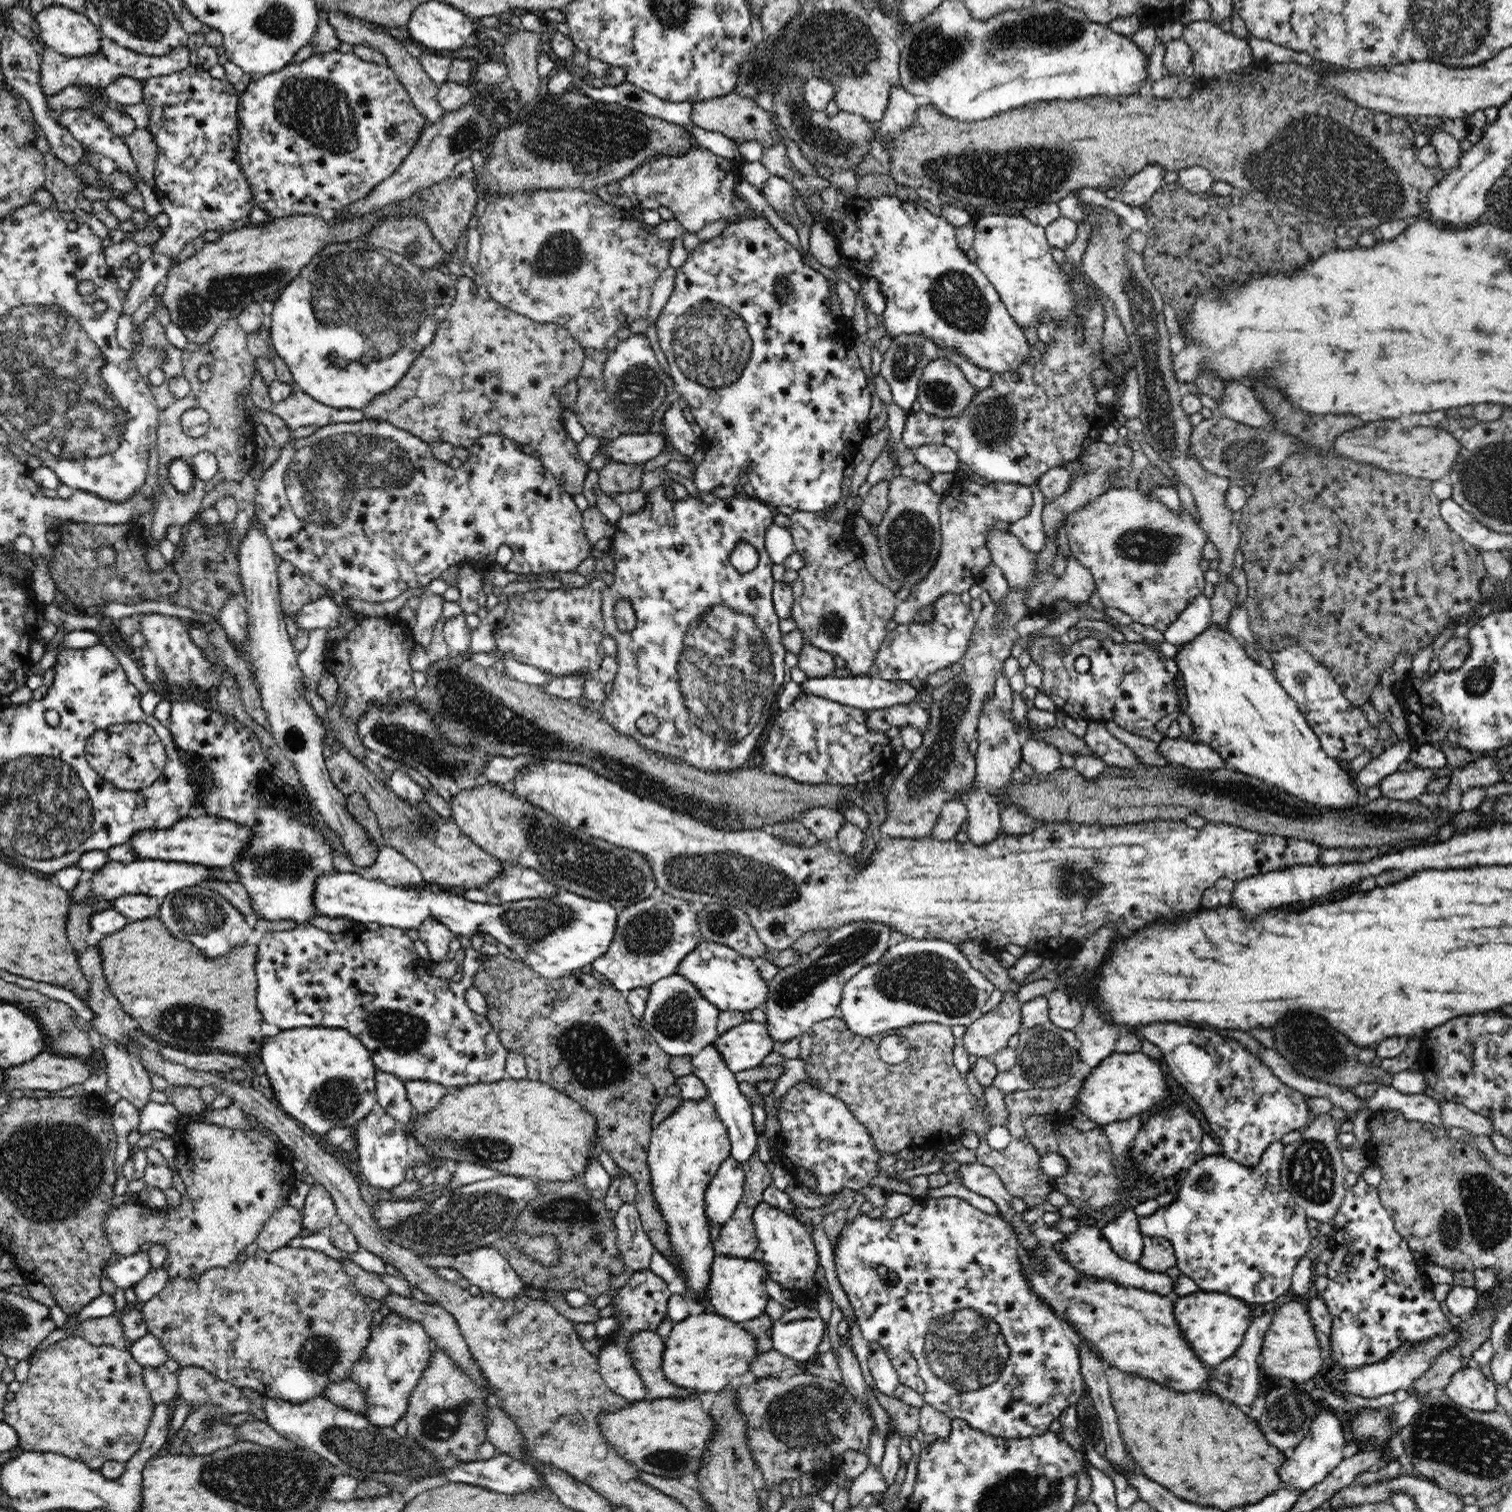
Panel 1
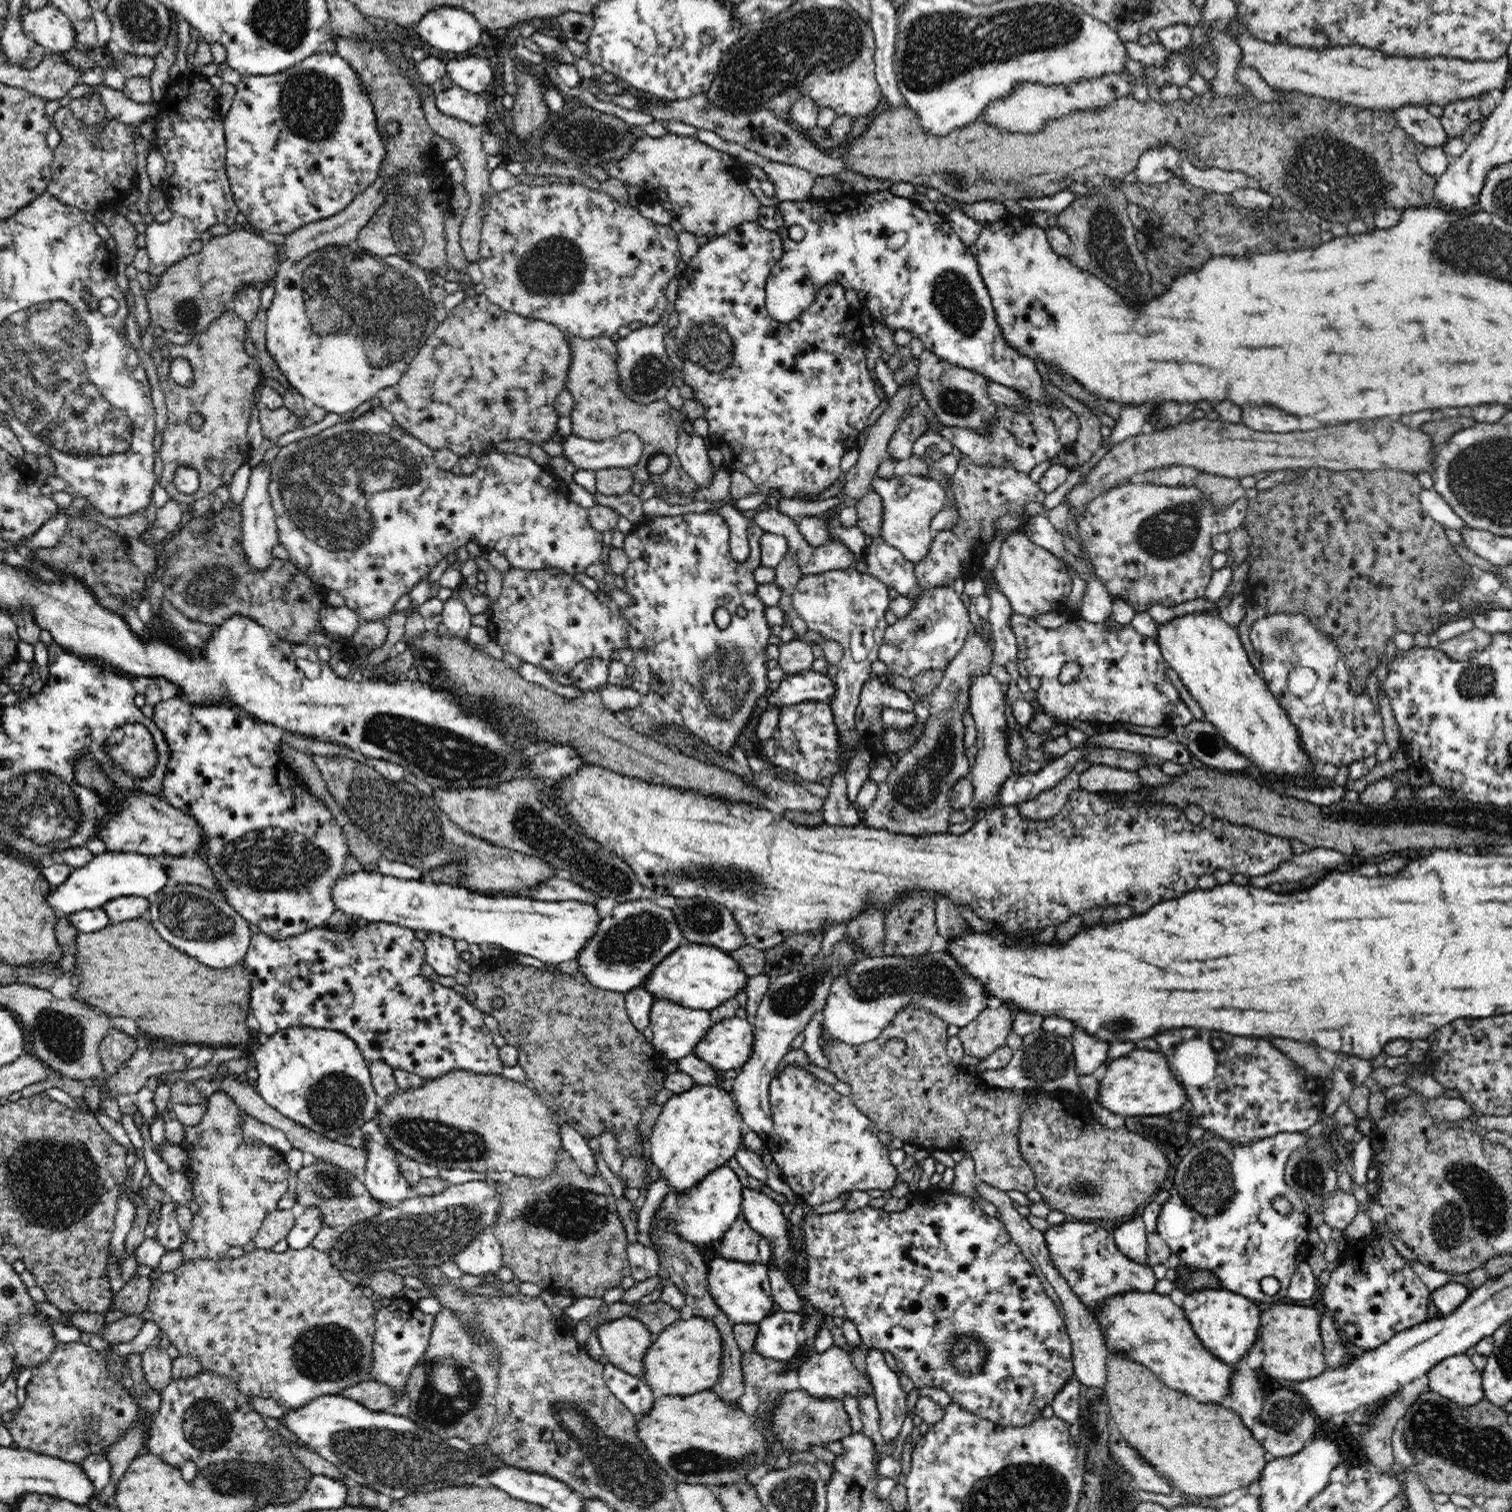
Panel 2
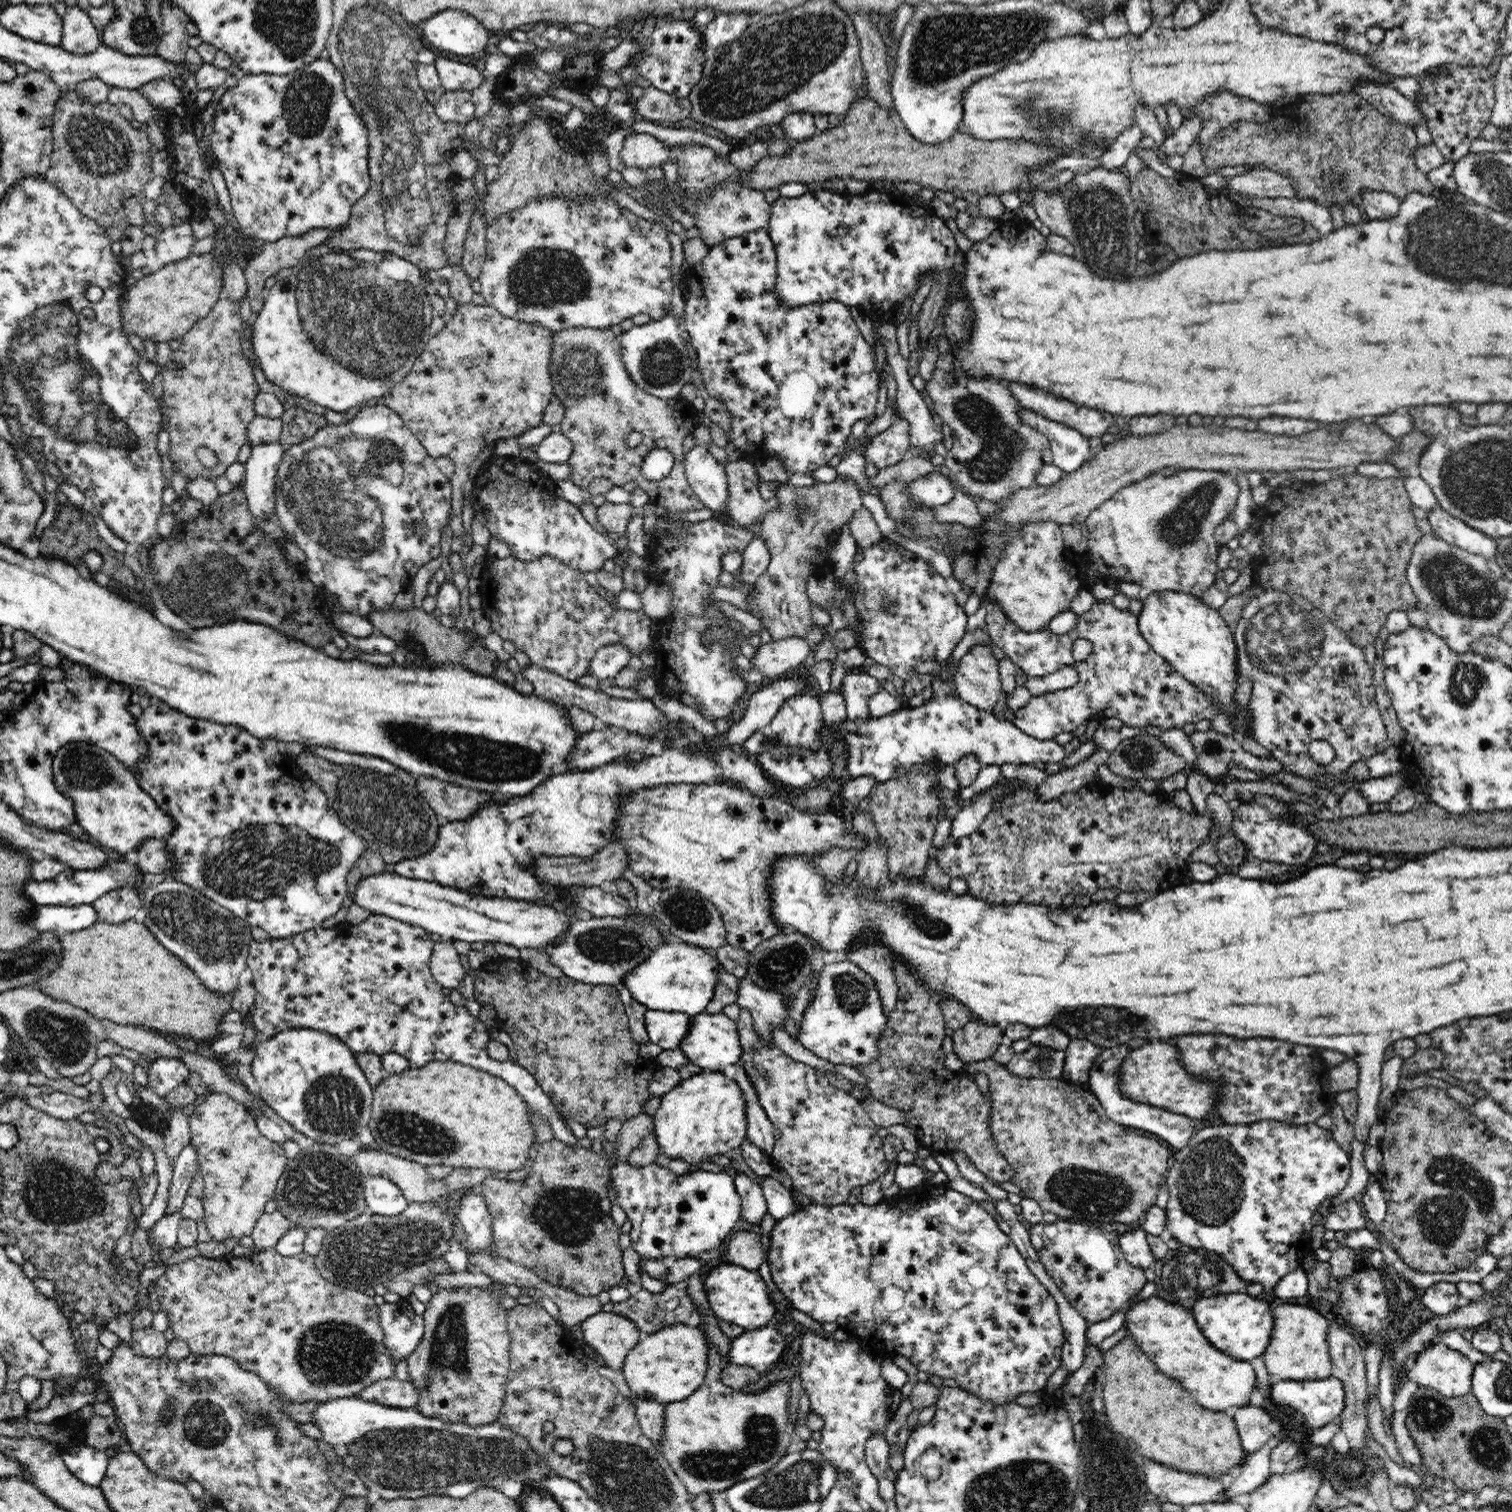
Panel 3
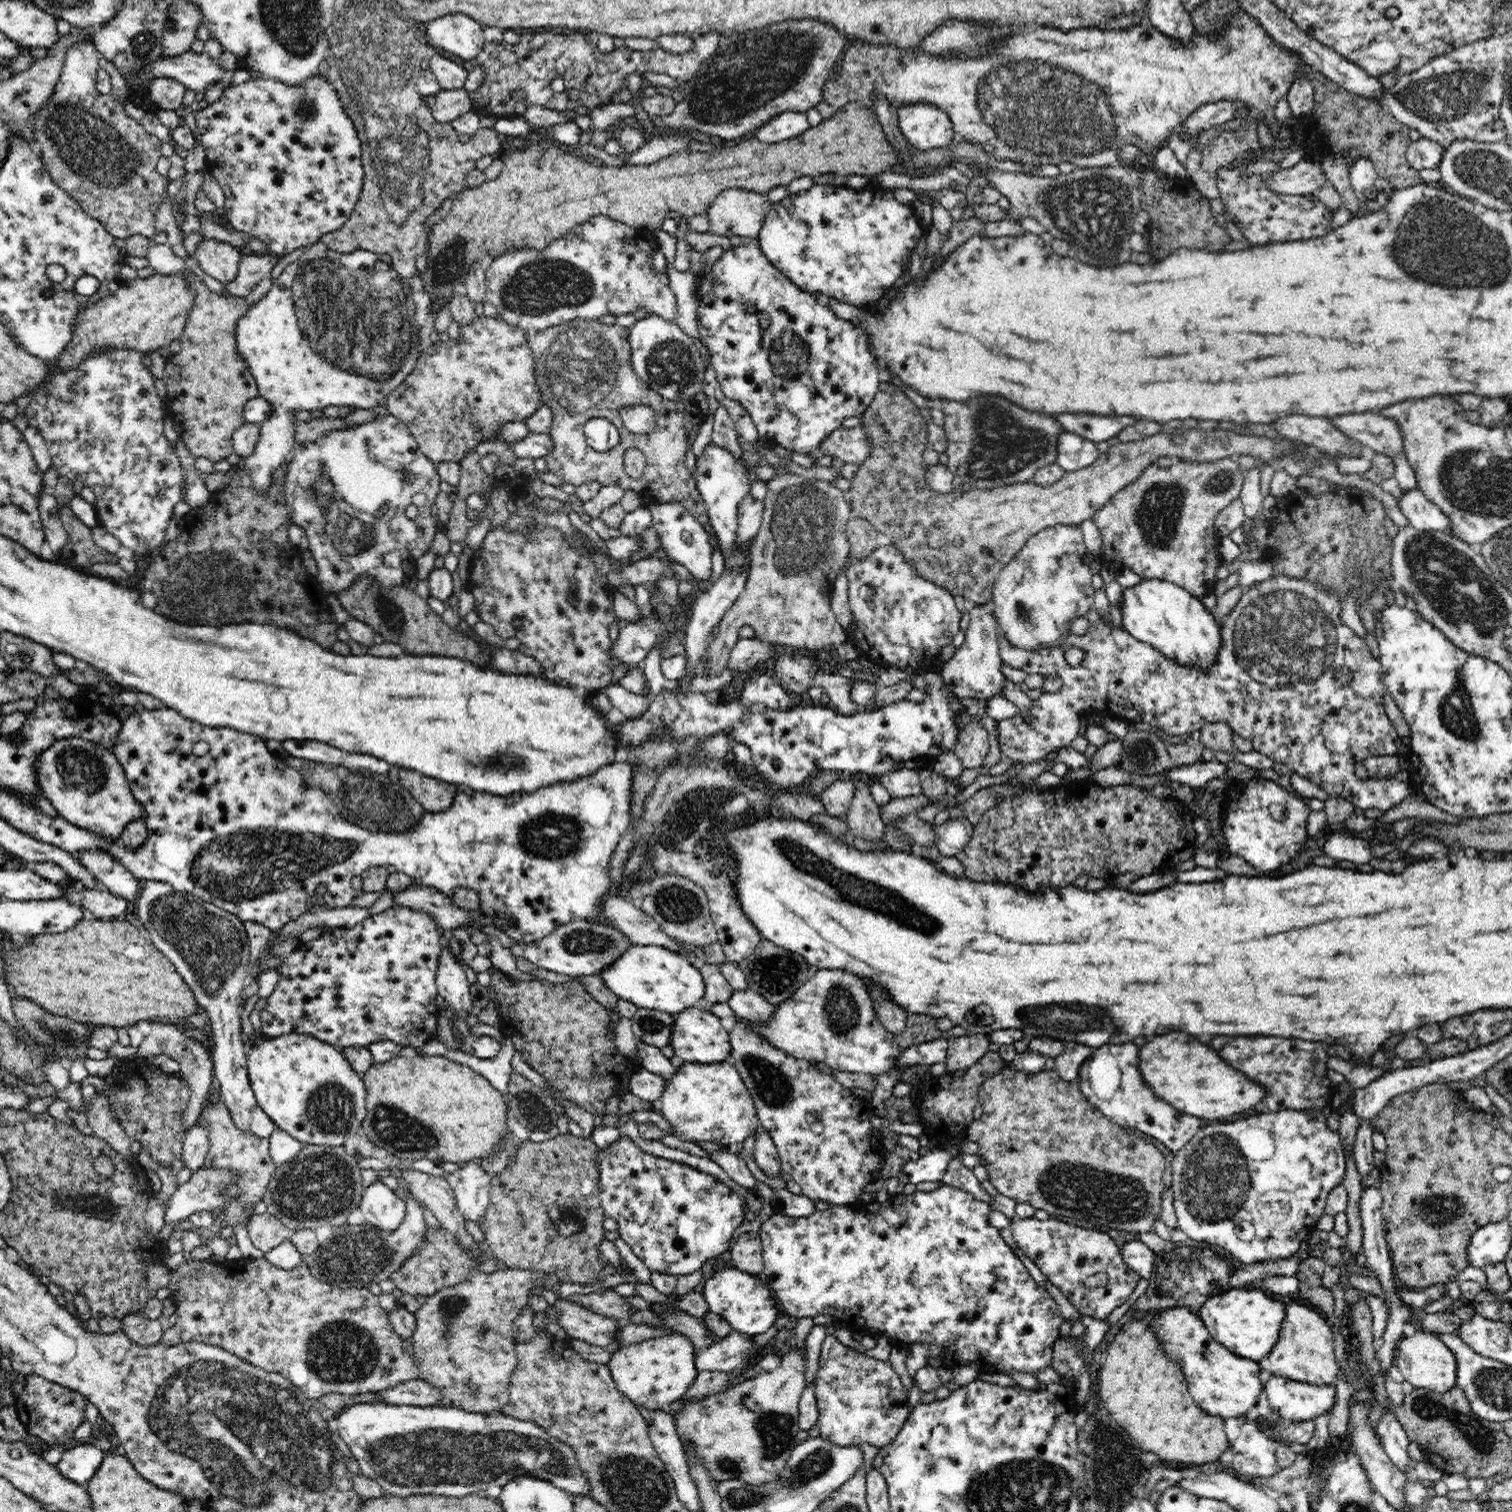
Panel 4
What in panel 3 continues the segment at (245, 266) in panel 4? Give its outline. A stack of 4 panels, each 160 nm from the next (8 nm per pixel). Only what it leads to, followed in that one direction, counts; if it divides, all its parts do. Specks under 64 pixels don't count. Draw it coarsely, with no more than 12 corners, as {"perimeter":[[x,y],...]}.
{"perimeter":[[344,226],[263,242],[243,270],[253,314],[262,310],[264,282],[296,266]]}

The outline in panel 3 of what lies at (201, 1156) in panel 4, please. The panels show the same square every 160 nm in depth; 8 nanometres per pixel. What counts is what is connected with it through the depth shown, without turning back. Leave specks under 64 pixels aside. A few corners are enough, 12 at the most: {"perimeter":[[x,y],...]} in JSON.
{"perimeter":[[186,1146],[173,1162],[168,1208],[180,1214],[192,1178],[199,1173],[198,1152]]}

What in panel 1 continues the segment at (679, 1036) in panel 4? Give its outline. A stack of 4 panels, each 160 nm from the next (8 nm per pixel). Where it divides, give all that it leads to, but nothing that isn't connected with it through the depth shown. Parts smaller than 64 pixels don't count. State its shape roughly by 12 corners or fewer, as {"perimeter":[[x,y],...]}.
{"perimeter":[[742,1021],[713,1045],[730,1071],[759,1066],[774,1051],[764,1023]]}

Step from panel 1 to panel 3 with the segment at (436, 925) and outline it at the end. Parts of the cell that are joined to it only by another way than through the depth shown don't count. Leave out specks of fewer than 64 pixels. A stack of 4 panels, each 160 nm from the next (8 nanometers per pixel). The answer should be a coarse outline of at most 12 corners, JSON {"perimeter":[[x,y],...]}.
{"perimeter":[[452,940],[434,943],[429,968],[442,987],[456,990],[466,973]]}

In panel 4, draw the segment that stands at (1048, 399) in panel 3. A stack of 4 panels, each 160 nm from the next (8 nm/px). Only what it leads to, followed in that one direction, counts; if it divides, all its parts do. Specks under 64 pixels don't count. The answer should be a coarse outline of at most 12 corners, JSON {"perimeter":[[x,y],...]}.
{"perimeter":[[1052,416],[1062,428],[1088,440],[1116,437],[1139,418]]}

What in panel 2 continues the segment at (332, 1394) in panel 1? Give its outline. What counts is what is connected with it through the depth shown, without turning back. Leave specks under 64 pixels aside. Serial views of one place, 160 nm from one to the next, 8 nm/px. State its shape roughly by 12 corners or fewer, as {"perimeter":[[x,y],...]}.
{"perimeter":[[378,1381],[354,1383],[344,1398],[375,1411],[392,1410],[390,1386]]}

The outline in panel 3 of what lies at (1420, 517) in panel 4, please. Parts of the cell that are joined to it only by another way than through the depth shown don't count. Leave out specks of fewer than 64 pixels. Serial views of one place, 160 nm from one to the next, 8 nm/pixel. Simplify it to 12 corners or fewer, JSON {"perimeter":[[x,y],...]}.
{"perimeter":[[1442,507],[1427,521],[1444,542],[1486,559],[1496,538]]}

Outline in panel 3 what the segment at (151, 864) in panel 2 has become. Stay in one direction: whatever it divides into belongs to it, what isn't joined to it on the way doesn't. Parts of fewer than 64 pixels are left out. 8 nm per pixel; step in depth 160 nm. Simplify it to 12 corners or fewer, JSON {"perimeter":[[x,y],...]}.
{"perimeter":[[111,854],[97,870],[30,879],[36,905],[92,905],[120,887],[146,890],[137,864]]}

